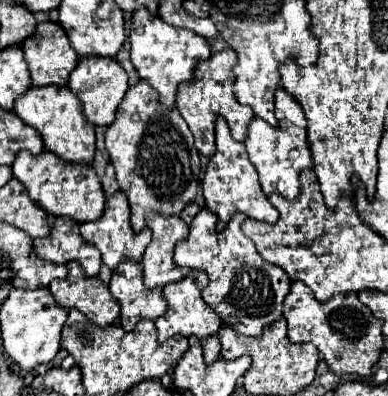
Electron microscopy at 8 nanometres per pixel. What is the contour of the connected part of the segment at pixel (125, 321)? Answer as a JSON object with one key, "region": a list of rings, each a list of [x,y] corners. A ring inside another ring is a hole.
{"region":[[[123,260],[113,272],[109,284],[109,290],[121,308],[119,318],[125,332],[131,332],[143,318],[155,320],[167,312],[167,300],[163,298],[161,288],[147,290],[141,272],[141,262]]]}

